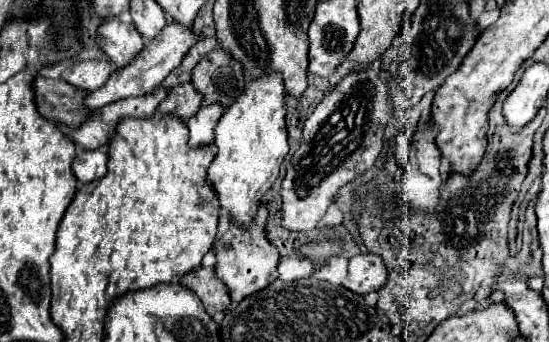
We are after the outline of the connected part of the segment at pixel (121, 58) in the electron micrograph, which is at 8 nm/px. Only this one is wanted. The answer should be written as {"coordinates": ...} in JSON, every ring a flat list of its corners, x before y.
{"coordinates":[[109,17,99,27,97,45,105,51,117,69,127,67,127,63,131,63,145,47,143,37,137,33,137,29,133,25,121,23,117,17]]}

